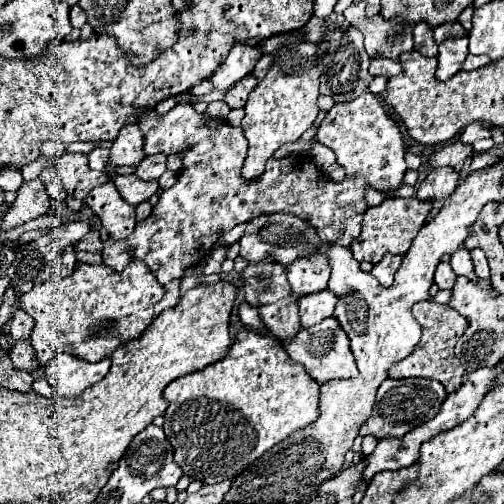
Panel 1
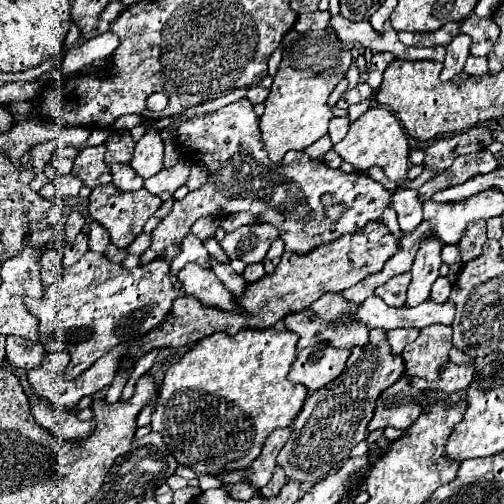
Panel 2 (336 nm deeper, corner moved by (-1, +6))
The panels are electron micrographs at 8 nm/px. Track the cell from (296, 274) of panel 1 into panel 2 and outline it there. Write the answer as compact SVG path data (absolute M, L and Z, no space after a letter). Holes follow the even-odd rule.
M244 97L236 103L230 103L214 113L204 113L204 115L194 115L188 121L182 121L178 127L178 149L184 157L202 163L208 167L210 177L208 181L188 193L184 199L176 201L170 215L154 229L152 233L152 245L146 249L146 253L142 255L142 265L146 265L148 261L160 257L164 253L164 249L168 245L178 245L182 243L182 239L190 233L190 227L196 219L200 217L224 217L224 215L234 215L240 211L248 211L254 213L260 221L268 221L270 225L274 225L278 229L280 239L286 243L286 251L294 251L298 255L310 253L312 249L320 247L326 241L334 241L346 233L356 233L360 231L368 221L378 221L382 211L386 209L386 205L392 199L392 193L388 189L384 189L382 183L372 181L370 177L364 175L356 175L356 173L344 173L340 169L330 169L324 161L314 161L308 157L308 153L304 151L290 151L282 165L276 165L268 159L268 153L264 149L262 137L260 137L260 129L258 129L258 115L254 113L254 105ZM330 195L330 205L338 207L338 213L326 213L324 211L324 203L322 197Z

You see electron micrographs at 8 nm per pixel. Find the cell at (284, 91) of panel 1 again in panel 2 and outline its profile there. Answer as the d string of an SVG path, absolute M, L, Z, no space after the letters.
M326 29L306 31L286 45L280 69L264 103L266 111L260 117L262 141L266 145L268 157L276 165L282 163L288 151L304 151L308 145L328 133L328 123L334 115L326 101L334 87L346 77L350 65L352 53L344 49L336 35L326 33Z

